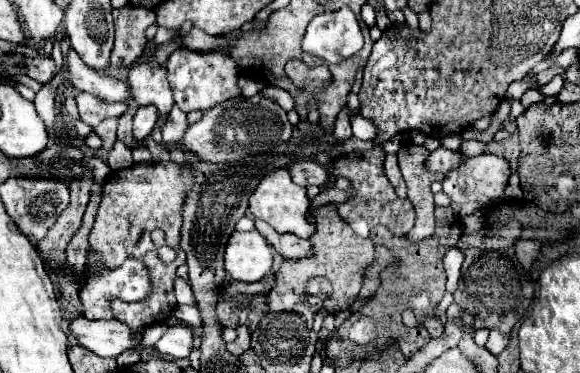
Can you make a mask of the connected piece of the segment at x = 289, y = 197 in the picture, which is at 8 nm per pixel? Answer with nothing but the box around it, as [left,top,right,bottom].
[250,170,316,238]

